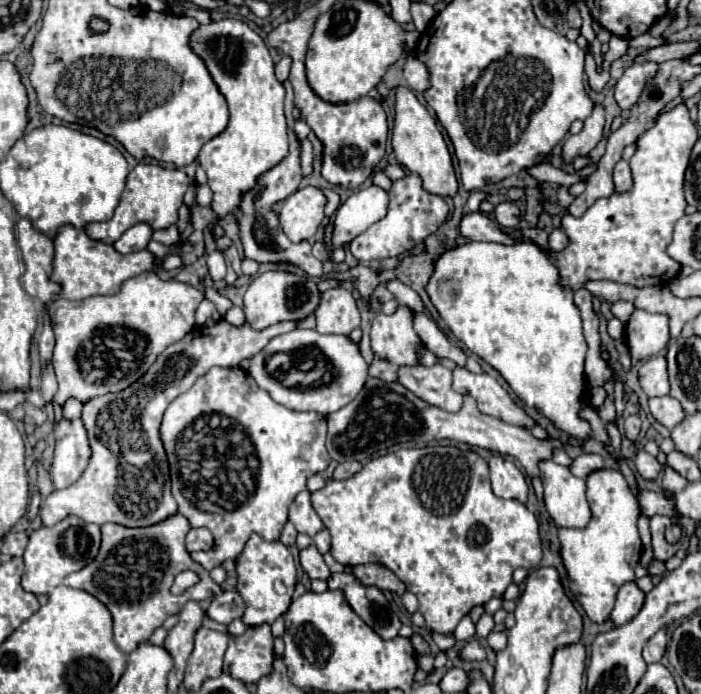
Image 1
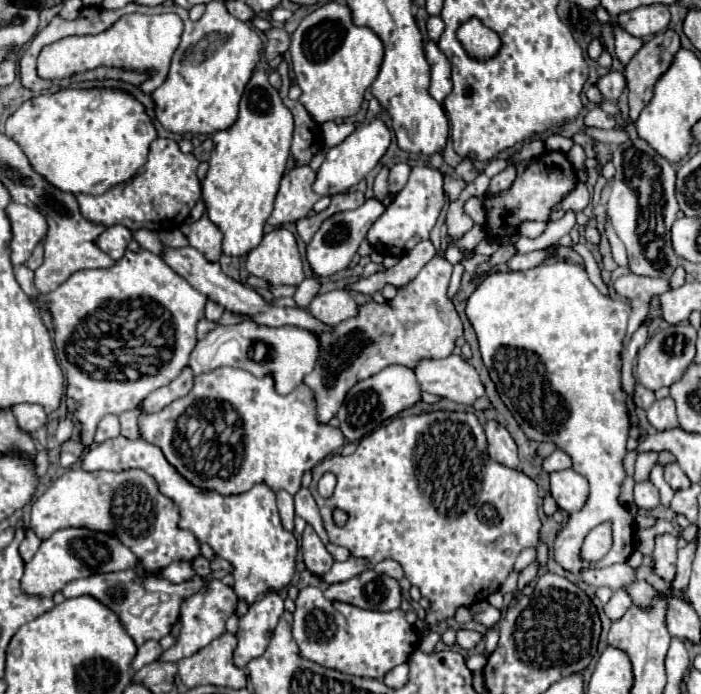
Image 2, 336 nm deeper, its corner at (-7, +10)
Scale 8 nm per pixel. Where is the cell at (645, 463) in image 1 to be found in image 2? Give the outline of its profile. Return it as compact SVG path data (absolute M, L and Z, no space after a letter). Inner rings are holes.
M651 482L635 484L635 506L641 510L653 510L659 506L659 492Z

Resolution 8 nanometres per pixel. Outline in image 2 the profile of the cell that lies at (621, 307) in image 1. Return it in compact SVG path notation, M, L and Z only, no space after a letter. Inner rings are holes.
M625 274L619 276L613 282L613 288L619 296L625 296L631 306L631 318L629 318L629 328L627 328L627 340L631 334L645 322L649 314L649 300L653 294L663 294L669 290L669 282L663 278L647 278L647 276L637 276L637 274Z

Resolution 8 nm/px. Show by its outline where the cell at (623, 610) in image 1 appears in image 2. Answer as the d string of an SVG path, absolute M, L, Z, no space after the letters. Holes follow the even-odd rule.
M615 590L611 600L605 604L605 614L611 620L619 620L629 610L629 606L631 606L631 598L627 596L627 592Z

